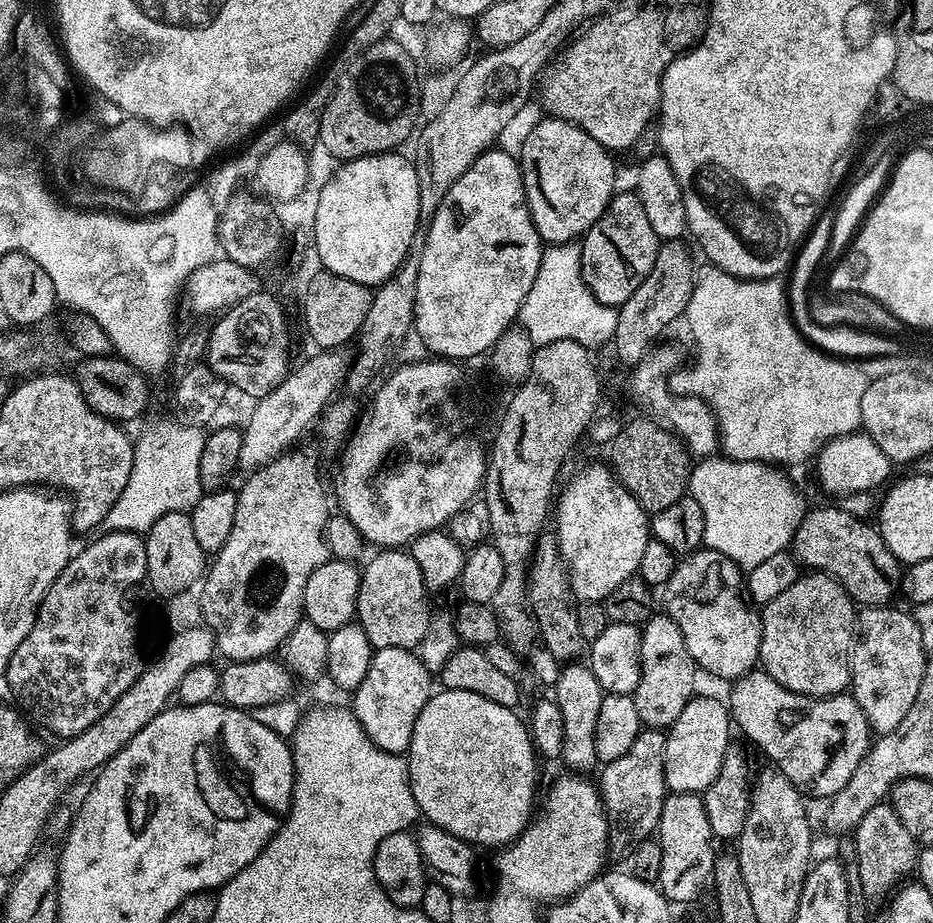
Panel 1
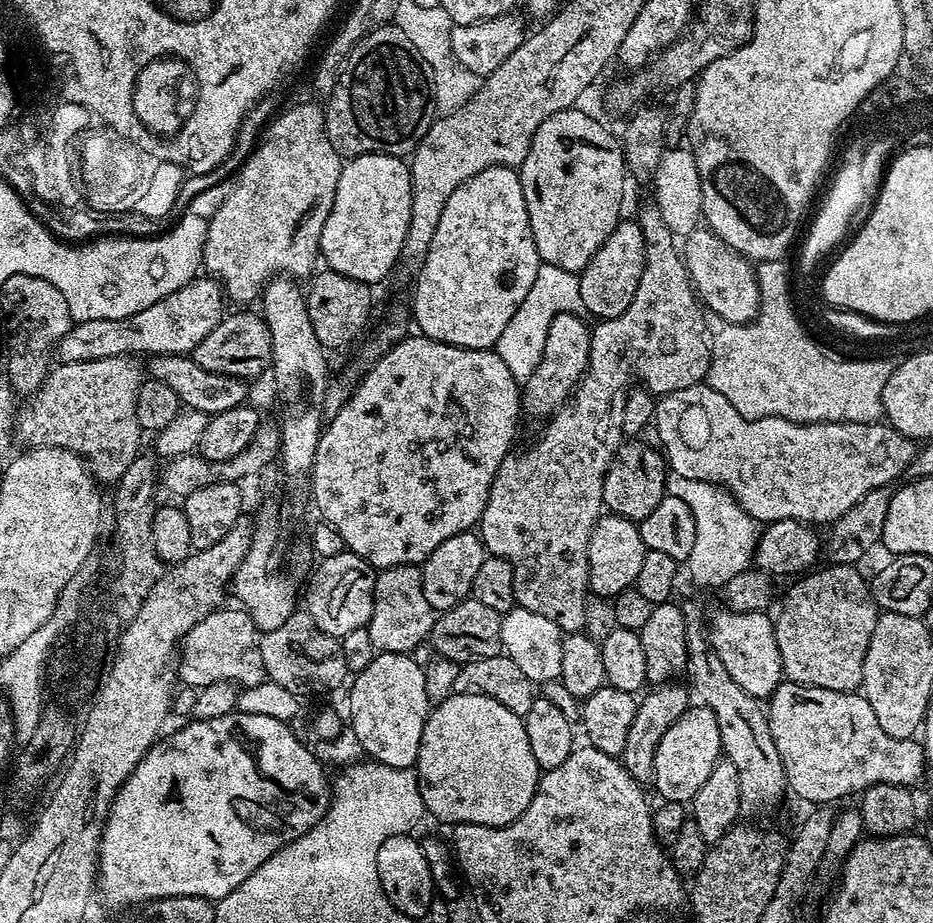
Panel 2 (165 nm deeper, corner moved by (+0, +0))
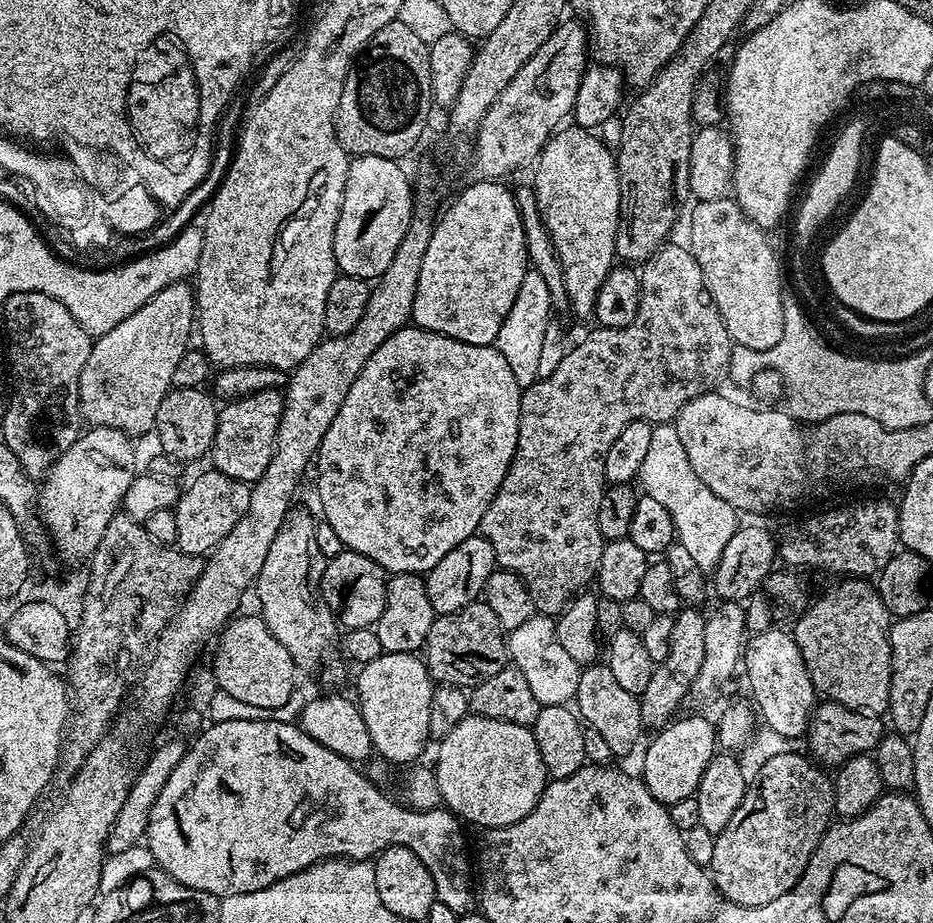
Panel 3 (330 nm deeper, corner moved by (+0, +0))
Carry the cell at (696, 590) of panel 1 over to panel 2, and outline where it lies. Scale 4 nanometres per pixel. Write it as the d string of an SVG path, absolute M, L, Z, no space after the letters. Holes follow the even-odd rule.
M723 610L710 620L710 643L712 649L722 658L722 666L746 694L757 698L771 696L782 682L784 667L778 654L776 625L771 615L764 612L733 612Z

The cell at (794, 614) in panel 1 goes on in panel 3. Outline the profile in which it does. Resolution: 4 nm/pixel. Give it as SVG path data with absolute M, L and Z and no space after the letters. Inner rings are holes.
M844 578L841 584L833 586L829 592L824 592L820 597L813 599L805 608L800 619L795 621L794 635L796 645L802 654L802 662L806 664L806 670L812 679L812 685L816 688L821 697L827 698L833 704L841 704L847 708L852 708L856 712L866 712L869 714L884 714L888 710L888 699L890 698L890 682L892 681L892 643L888 640L890 631L890 613L887 606L882 602L880 589L875 583L869 582L864 578Z

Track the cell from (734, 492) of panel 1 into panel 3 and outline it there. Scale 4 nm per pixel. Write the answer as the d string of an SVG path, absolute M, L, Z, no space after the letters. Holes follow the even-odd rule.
M675 423L653 427L638 484L643 495L654 498L666 506L666 510L670 510L670 518L674 518L676 527L676 540L686 546L694 562L698 562L704 573L715 573L722 558L722 550L726 550L726 542L730 542L736 533L738 513L726 502L722 502L722 498L718 498L718 494L714 494L714 490L710 490L710 486L706 486L698 474L694 474L694 466L690 466L690 458L686 458L686 449L678 439Z

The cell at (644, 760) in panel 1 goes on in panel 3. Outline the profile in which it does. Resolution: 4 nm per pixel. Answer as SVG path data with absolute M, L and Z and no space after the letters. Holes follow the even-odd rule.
M692 606L675 613L672 621L670 650L666 654L666 658L659 660L653 667L650 683L646 685L646 690L638 698L645 729L659 730L665 724L672 723L677 715L676 707L683 702L684 695L687 697L691 693L692 684L698 678L698 670L706 658L705 619L705 613L703 611L700 613L700 610Z

